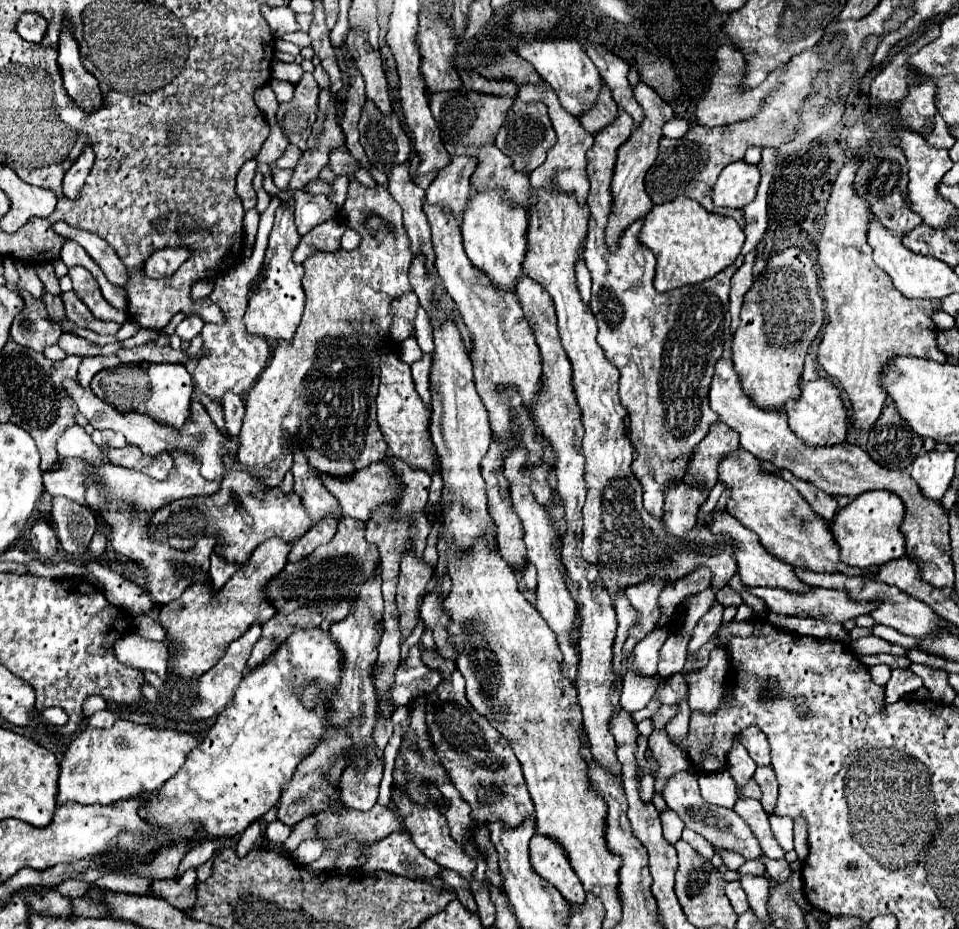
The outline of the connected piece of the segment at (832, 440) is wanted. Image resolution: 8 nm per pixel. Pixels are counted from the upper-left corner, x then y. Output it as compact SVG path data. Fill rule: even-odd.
M816 379L800 385L800 397L790 399L784 407L788 415L790 429L806 443L806 445L838 445L846 441L846 429L848 429L848 413L840 399L840 391L834 387L830 379Z

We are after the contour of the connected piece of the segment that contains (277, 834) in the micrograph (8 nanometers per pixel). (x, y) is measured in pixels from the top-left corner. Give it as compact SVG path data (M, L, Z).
M274 821L274 823L268 825L268 831L266 831L266 839L268 841L272 841L272 843L284 843L288 839L288 835L290 835L290 829L284 823Z

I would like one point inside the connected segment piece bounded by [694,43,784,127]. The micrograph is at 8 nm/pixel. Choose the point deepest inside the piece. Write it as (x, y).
(725, 102)

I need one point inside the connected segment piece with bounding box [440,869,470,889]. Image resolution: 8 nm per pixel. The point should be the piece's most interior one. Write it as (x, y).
(453, 879)

